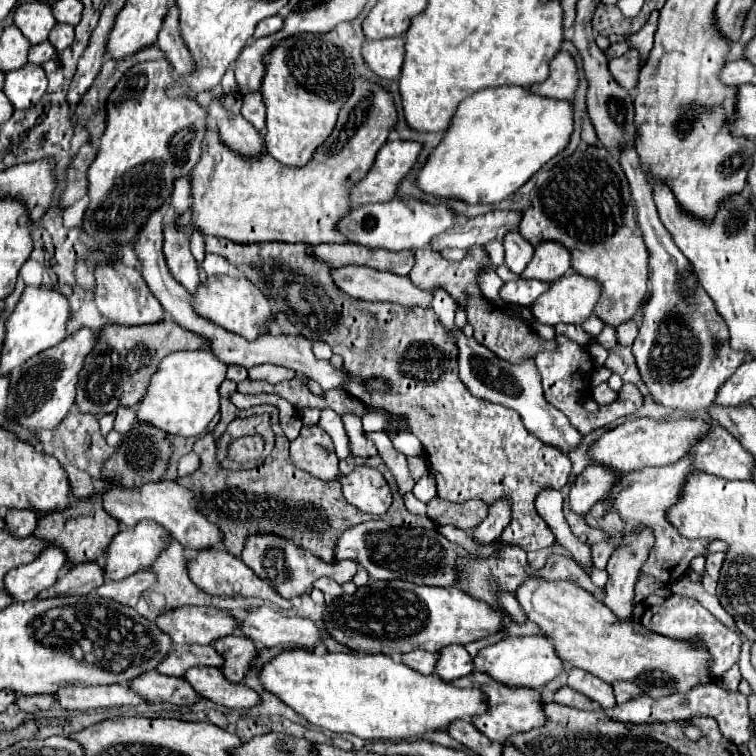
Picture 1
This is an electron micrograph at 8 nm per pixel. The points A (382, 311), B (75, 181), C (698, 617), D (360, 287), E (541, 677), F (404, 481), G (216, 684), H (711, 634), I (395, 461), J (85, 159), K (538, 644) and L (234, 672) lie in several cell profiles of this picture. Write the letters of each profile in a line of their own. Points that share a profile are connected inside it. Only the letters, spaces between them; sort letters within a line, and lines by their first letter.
A
B J
C H
D
E K
F I
G
L

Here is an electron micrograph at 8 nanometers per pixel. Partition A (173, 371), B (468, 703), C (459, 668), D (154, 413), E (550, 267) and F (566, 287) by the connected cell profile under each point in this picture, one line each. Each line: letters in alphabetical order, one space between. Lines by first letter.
A D
B
C
E
F

